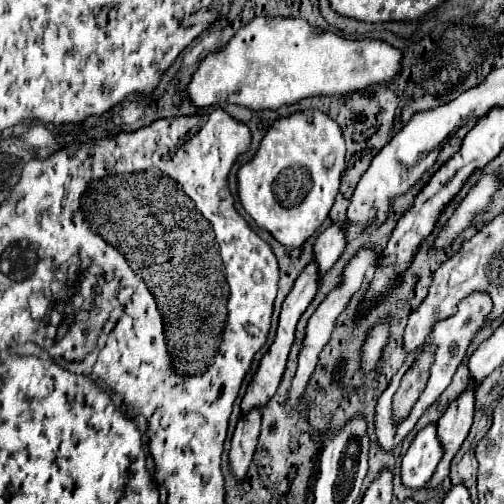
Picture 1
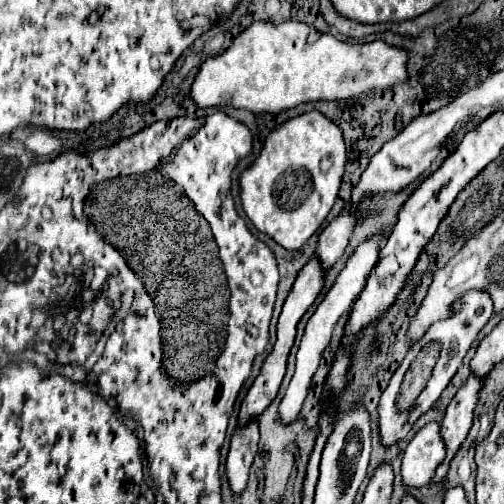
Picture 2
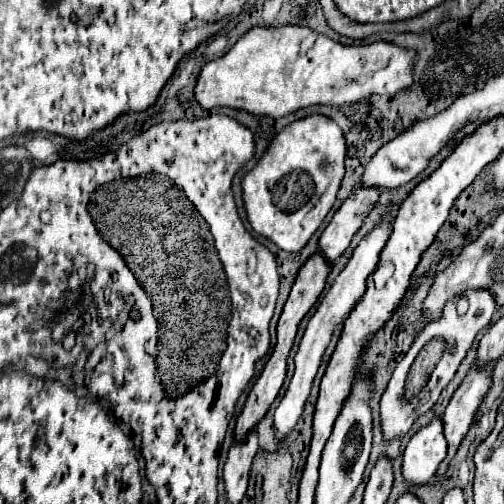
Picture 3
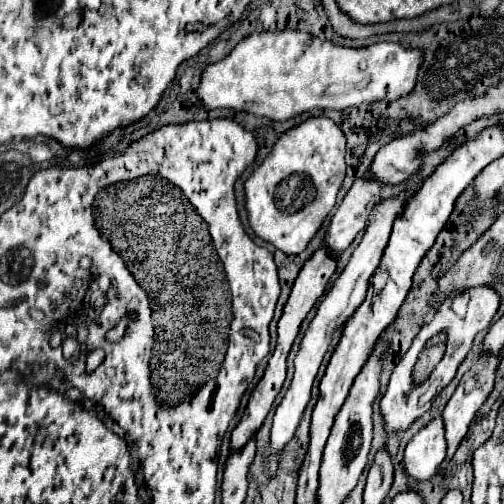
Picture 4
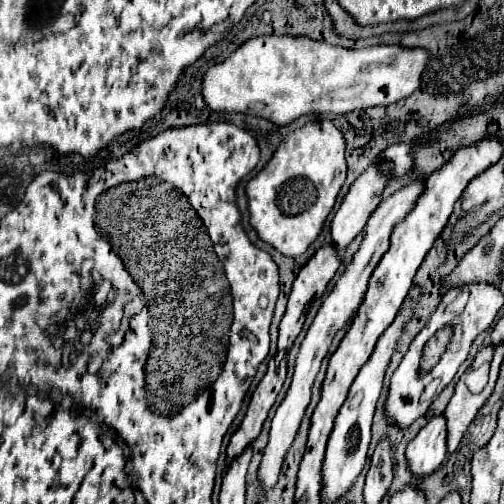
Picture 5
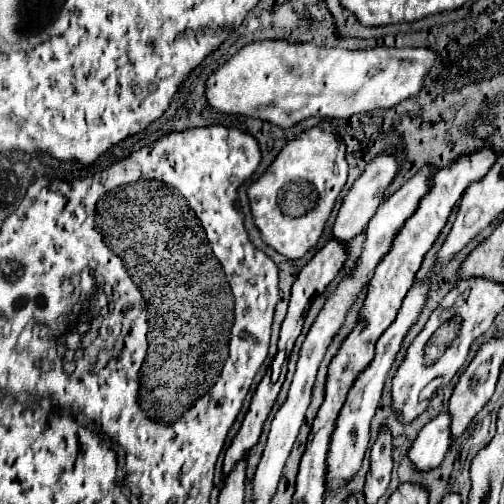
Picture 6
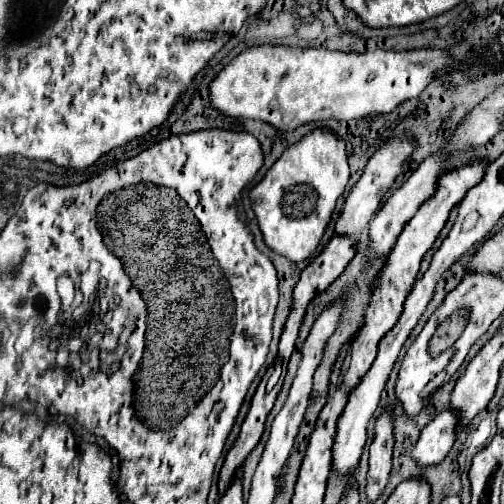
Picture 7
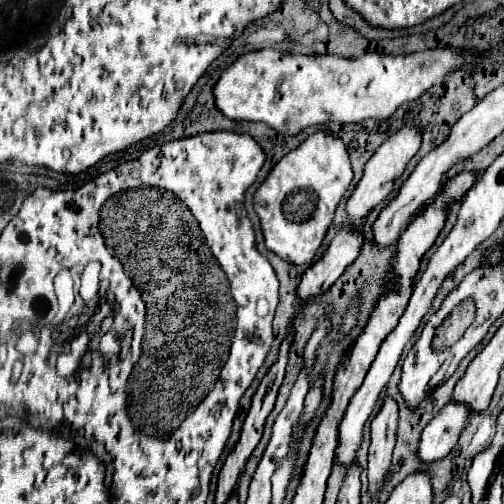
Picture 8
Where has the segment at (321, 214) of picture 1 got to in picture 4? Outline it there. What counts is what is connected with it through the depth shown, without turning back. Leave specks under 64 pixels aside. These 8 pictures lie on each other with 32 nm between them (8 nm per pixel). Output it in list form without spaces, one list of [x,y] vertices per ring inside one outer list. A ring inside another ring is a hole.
[[[326,116],[308,118],[302,124],[296,124],[284,134],[280,134],[270,154],[244,182],[248,222],[256,232],[256,236],[272,242],[278,250],[286,254],[300,254],[306,248],[306,244],[314,238],[314,234],[320,230],[324,218],[336,204],[336,194],[346,174],[344,154],[346,154],[346,138],[342,130]]]

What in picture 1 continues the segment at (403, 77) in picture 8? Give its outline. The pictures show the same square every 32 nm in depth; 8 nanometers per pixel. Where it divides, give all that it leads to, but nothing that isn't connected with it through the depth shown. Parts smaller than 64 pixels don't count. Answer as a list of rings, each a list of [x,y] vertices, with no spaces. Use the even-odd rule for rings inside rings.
[[[260,14],[252,18],[248,24],[236,30],[230,42],[222,50],[210,52],[192,74],[192,80],[186,88],[190,100],[198,108],[224,106],[224,104],[240,104],[252,110],[264,108],[280,108],[282,104],[292,104],[302,98],[314,94],[350,94],[354,90],[364,90],[374,82],[388,82],[400,70],[402,52],[384,40],[348,40],[336,32],[318,32],[302,18],[290,16],[268,16]]]

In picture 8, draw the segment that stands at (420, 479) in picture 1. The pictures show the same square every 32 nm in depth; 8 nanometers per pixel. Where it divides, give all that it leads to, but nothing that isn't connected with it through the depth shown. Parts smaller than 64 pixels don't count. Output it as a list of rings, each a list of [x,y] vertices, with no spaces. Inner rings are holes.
[[[454,402],[442,408],[422,430],[416,456],[426,464],[442,460],[454,448],[460,434],[464,432],[470,420],[468,414],[470,412],[462,404],[454,404]]]

